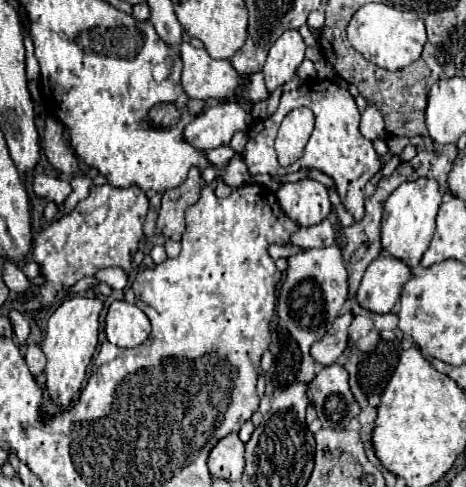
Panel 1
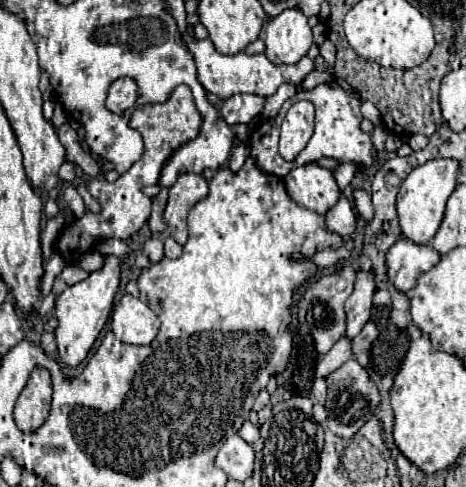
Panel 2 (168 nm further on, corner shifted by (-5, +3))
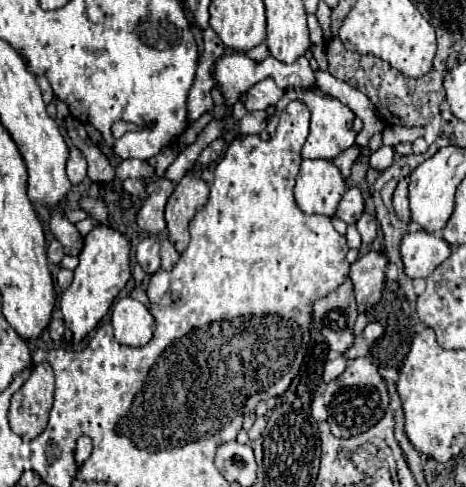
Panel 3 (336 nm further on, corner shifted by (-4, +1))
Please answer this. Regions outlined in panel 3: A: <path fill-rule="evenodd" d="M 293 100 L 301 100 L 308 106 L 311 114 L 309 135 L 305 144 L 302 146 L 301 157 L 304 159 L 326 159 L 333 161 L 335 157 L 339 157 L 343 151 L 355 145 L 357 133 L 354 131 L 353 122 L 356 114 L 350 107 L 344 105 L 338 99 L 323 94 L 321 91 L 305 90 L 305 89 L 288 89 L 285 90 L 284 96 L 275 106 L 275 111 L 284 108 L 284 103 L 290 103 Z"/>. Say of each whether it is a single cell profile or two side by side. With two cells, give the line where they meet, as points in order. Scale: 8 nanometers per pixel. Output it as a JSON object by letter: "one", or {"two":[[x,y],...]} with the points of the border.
{"A":"one"}

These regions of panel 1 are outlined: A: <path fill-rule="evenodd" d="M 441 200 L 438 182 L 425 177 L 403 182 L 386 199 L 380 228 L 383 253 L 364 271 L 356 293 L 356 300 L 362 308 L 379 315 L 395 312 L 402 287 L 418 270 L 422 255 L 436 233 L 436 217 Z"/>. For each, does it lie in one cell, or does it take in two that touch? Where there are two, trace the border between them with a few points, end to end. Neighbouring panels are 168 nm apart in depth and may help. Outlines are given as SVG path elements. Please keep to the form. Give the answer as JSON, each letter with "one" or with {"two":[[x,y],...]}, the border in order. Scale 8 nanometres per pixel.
{"A":{"two":[[383,253],[385,252],[393,257],[397,257],[414,272]]}}

